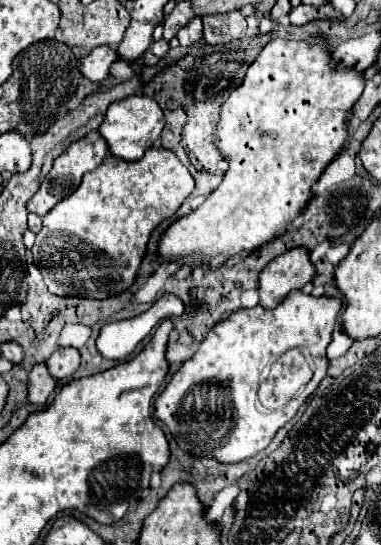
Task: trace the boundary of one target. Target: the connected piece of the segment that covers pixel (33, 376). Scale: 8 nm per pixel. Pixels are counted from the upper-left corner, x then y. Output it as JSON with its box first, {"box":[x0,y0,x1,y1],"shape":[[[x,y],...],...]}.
{"box":[28,361,58,405],"shape":[[[44,361],[36,363],[34,369],[28,375],[28,401],[44,405],[46,399],[48,399],[48,395],[54,391],[56,383],[58,383],[58,379],[54,379],[48,373],[46,363]]]}

